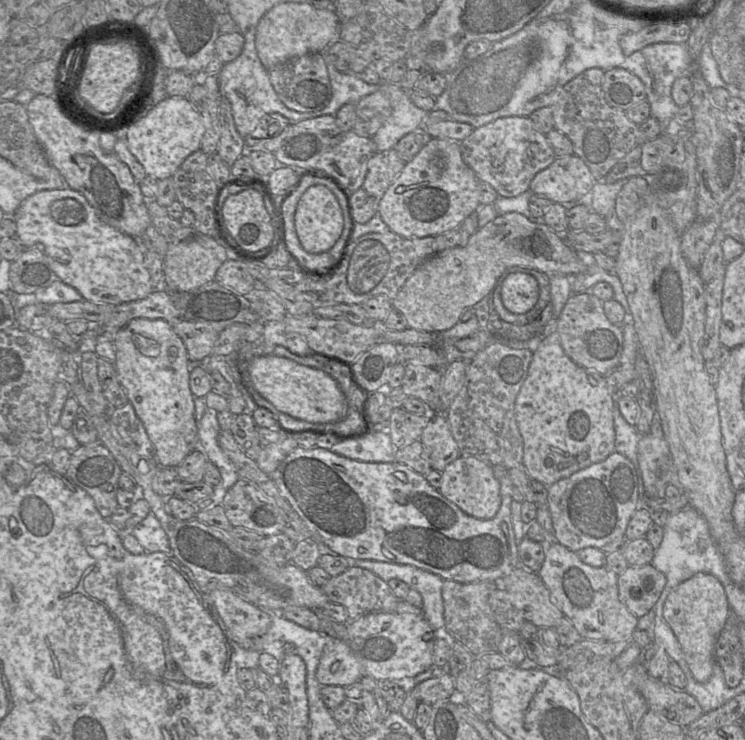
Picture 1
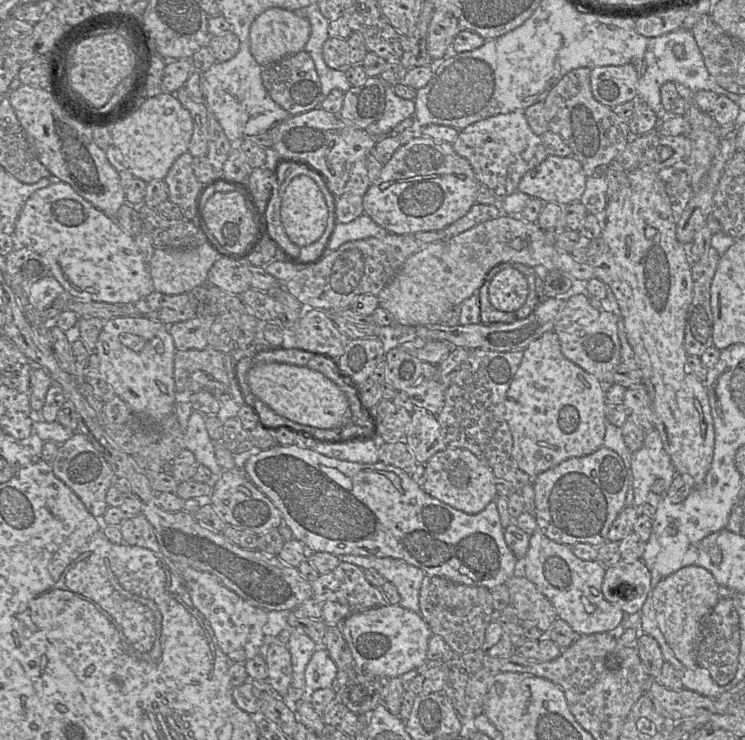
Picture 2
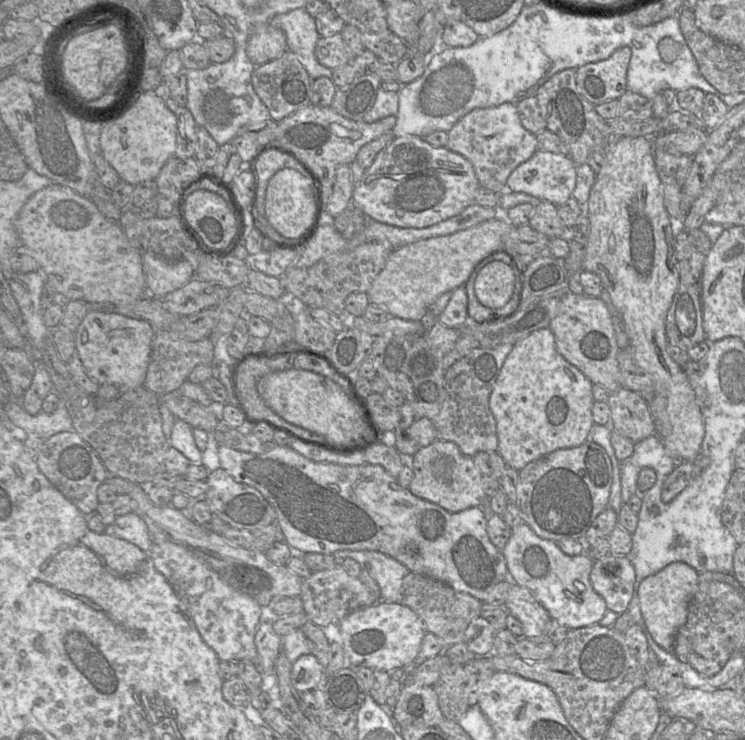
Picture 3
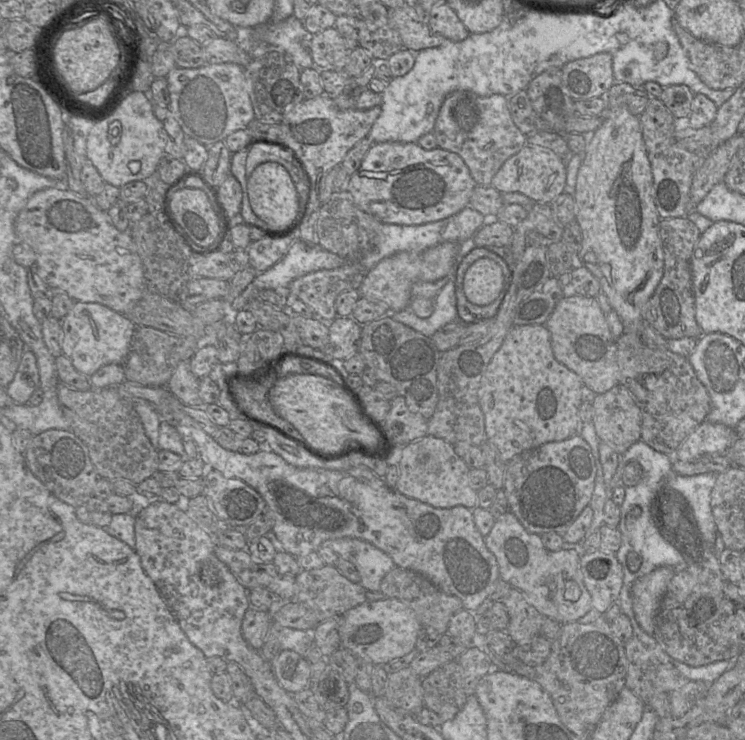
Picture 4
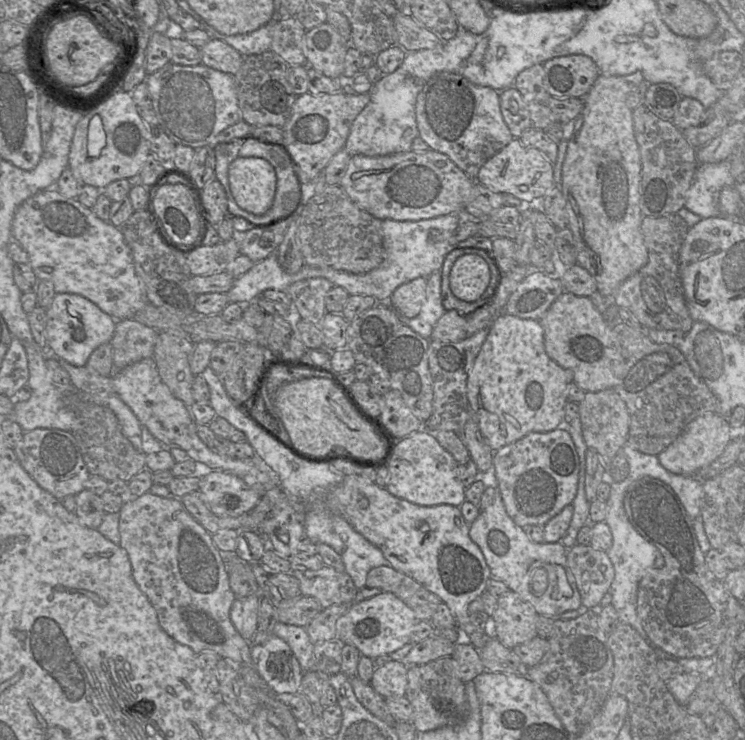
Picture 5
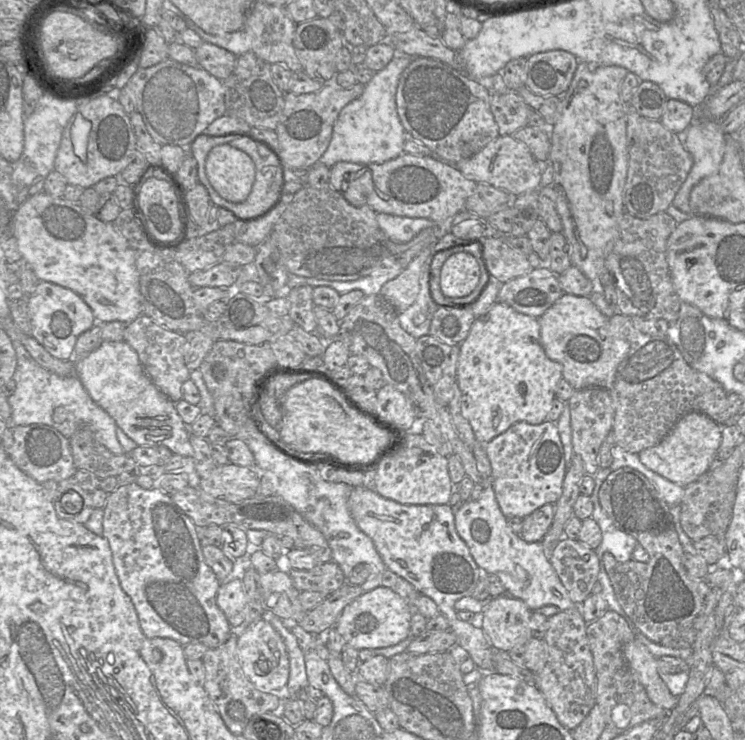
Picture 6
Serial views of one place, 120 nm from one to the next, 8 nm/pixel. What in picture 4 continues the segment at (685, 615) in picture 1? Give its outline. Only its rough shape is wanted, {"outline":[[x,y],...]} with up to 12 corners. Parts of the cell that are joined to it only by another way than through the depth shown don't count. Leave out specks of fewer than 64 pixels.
{"outline":[[659,567],[632,585],[636,620],[654,634],[675,573]]}

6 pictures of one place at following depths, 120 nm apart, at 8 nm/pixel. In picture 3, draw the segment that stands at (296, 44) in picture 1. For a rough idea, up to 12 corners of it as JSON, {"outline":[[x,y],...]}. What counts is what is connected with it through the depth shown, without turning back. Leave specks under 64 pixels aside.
{"outline":[[255,27],[246,46],[255,66],[287,50],[284,31]]}

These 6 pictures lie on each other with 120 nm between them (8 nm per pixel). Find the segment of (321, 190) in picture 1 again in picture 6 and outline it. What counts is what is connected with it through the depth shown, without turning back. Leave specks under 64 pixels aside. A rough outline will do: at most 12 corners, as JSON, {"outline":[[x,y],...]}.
{"outline":[[221,144],[205,173],[220,197],[240,203],[251,192],[255,164]]}

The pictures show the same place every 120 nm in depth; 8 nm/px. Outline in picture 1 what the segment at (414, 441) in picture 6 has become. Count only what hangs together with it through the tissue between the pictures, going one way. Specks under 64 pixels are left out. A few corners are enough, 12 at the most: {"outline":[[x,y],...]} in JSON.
{"outline":[[459,456],[438,490],[464,513],[493,518],[501,506],[493,467]]}

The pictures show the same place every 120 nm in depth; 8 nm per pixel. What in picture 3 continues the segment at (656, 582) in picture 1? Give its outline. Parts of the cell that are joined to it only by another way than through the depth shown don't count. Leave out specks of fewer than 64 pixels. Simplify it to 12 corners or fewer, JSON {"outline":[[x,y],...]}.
{"outline":[[627,556],[594,561],[590,582],[609,611],[627,612],[635,570]]}

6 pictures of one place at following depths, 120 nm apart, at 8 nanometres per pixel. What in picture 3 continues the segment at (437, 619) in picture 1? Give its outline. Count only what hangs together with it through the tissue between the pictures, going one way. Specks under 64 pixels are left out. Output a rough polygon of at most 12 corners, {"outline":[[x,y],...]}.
{"outline":[[339,550],[367,570],[380,599],[401,603],[410,570],[378,551]]}

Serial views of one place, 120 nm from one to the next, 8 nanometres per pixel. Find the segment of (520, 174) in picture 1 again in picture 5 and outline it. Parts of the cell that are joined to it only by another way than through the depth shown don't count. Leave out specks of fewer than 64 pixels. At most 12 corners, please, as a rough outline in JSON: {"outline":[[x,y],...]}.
{"outline":[[439,72],[419,137],[475,181],[514,139],[499,91]]}

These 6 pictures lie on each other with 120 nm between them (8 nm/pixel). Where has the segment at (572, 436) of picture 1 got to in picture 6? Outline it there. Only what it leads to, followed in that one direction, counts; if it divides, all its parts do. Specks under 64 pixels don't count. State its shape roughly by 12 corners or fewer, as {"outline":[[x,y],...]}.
{"outline":[[496,302],[459,349],[480,443],[546,421],[562,365],[538,319]]}

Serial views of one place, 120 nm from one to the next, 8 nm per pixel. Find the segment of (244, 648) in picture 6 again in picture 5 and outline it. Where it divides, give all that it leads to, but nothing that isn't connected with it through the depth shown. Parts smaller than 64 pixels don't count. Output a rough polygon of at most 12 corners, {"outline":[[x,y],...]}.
{"outline":[[271,635],[251,645],[260,677],[277,695],[300,691],[303,670]]}

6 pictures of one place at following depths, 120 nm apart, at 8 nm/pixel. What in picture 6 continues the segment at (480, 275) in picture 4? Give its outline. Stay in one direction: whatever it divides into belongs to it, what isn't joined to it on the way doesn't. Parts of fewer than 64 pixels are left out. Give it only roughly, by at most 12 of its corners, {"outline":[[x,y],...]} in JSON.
{"outline":[[469,253],[443,264],[444,296],[468,296],[480,280],[480,265]]}

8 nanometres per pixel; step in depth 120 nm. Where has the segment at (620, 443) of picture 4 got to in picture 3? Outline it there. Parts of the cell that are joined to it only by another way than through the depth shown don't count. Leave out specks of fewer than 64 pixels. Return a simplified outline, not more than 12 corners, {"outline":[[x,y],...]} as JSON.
{"outline":[[623,387],[606,402],[612,431],[637,444],[655,433],[645,399]]}

